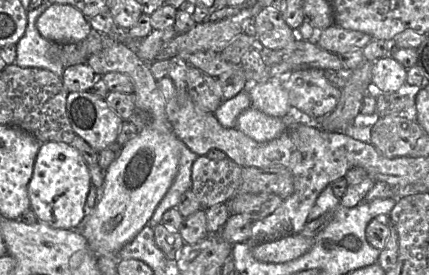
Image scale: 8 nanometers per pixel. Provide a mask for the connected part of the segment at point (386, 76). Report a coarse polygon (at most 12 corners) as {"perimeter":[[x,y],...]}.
{"perimeter":[[391,56],[372,65],[372,89],[394,93],[407,69]]}

